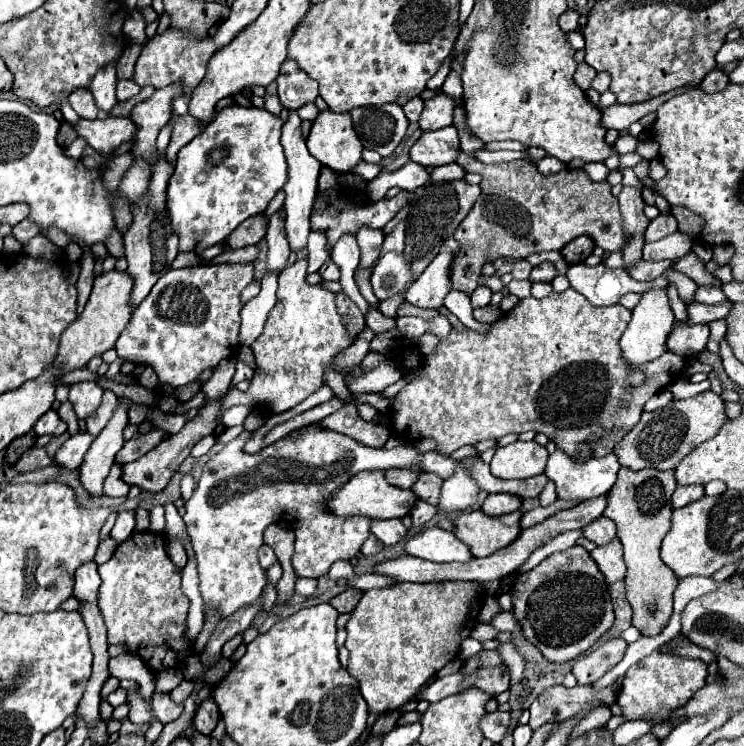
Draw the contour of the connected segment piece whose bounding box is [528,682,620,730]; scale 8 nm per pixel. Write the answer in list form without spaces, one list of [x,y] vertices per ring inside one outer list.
[[[614,682],[608,688],[594,690],[592,686],[552,686],[546,688],[532,704],[530,704],[530,726],[532,730],[540,728],[546,722],[562,722],[570,716],[580,714],[590,704],[606,704],[610,706],[616,702],[616,696],[620,692],[620,684]]]

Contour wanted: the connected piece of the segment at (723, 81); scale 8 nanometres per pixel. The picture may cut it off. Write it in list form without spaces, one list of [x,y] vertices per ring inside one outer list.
[[[716,68],[704,76],[704,80],[700,82],[700,90],[712,94],[712,92],[720,92],[722,88],[726,88],[726,84],[728,84],[728,74],[724,74],[720,68]]]

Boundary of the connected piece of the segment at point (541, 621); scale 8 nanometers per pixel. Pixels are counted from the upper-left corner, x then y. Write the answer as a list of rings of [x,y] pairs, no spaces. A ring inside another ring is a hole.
[[[572,546],[566,552],[556,552],[542,560],[536,568],[522,574],[512,586],[512,614],[520,622],[524,636],[536,644],[550,662],[568,662],[584,654],[612,626],[614,612],[606,592],[604,578],[582,546]],[[560,610],[574,614],[568,620],[560,618]]]

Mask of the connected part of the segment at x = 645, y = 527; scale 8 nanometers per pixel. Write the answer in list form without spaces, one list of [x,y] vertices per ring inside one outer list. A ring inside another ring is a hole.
[[[620,468],[616,484],[608,492],[608,504],[604,516],[618,526],[618,538],[624,550],[624,562],[628,566],[626,586],[628,602],[632,604],[634,616],[632,626],[640,630],[642,636],[660,634],[672,616],[672,594],[676,590],[674,572],[660,560],[660,540],[670,530],[672,504],[670,496],[676,490],[674,470],[630,470]]]

